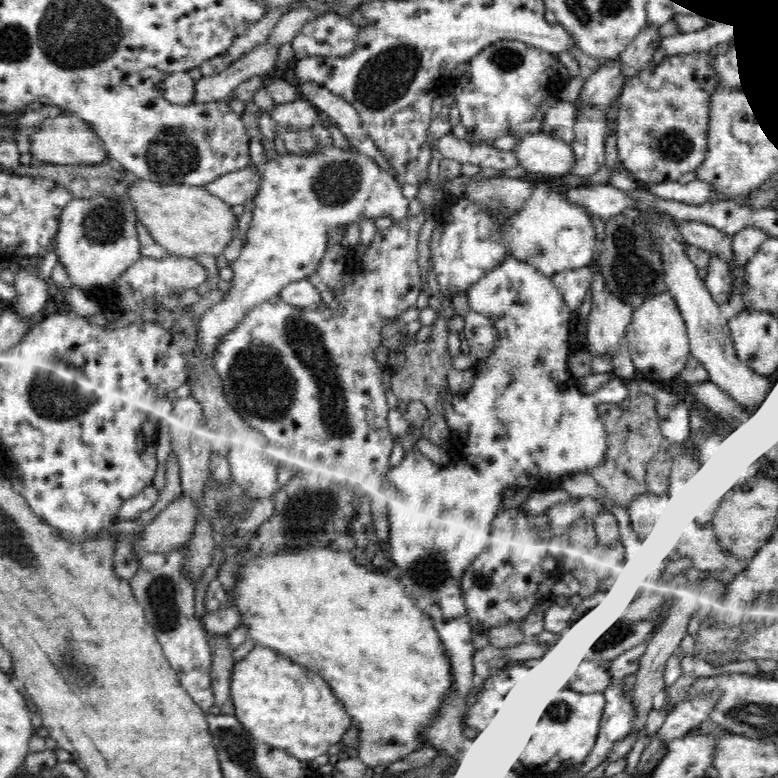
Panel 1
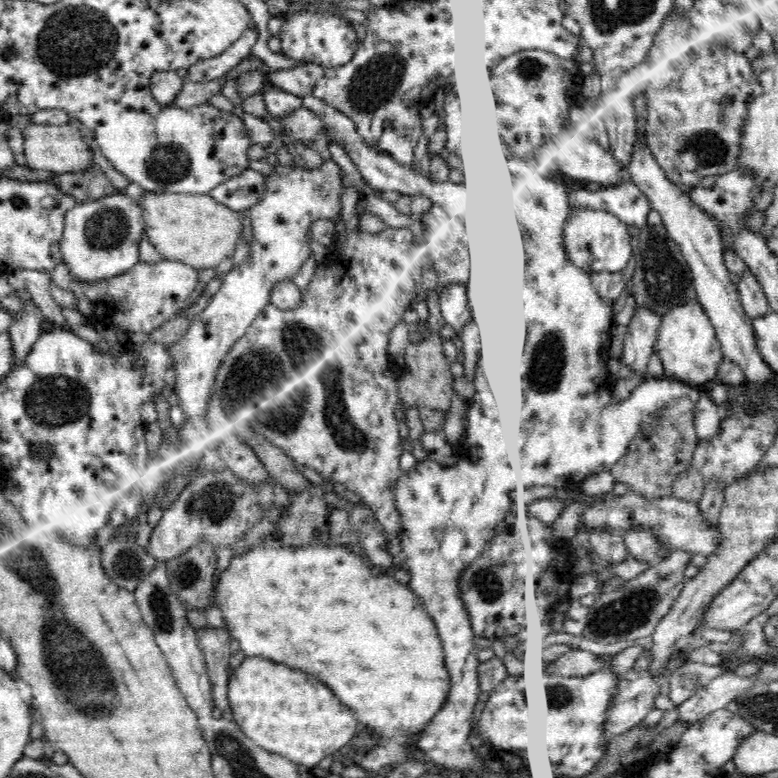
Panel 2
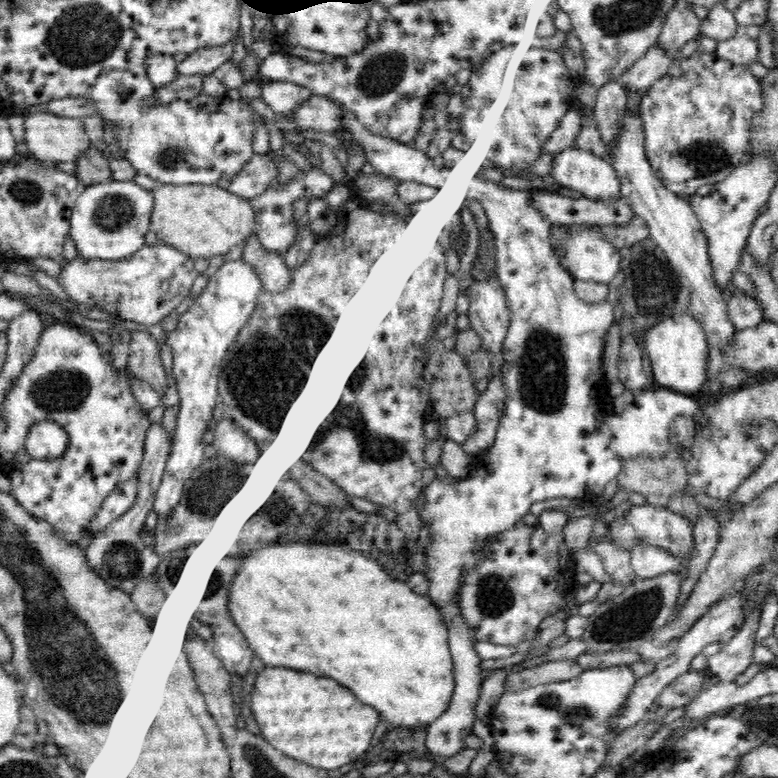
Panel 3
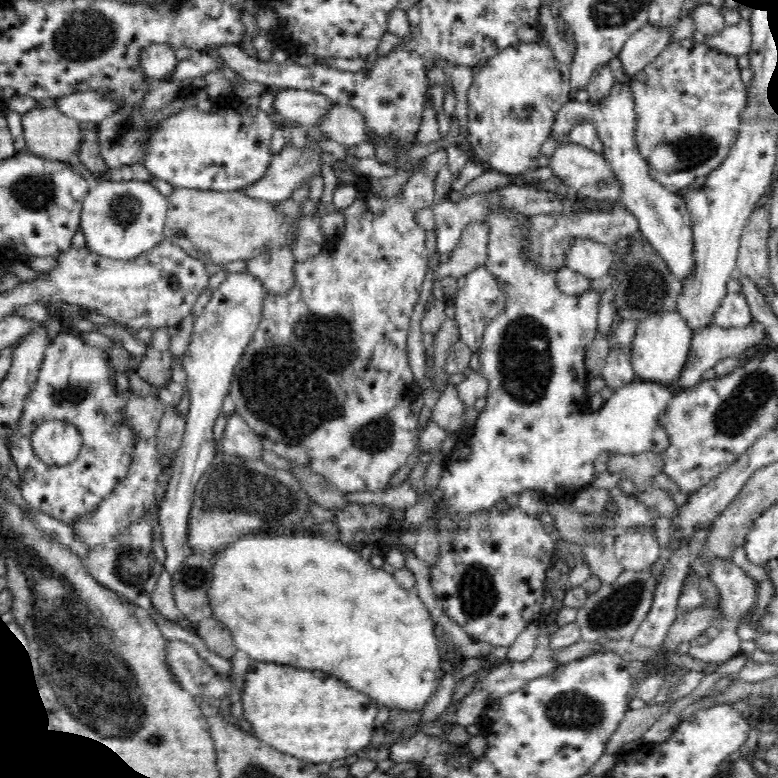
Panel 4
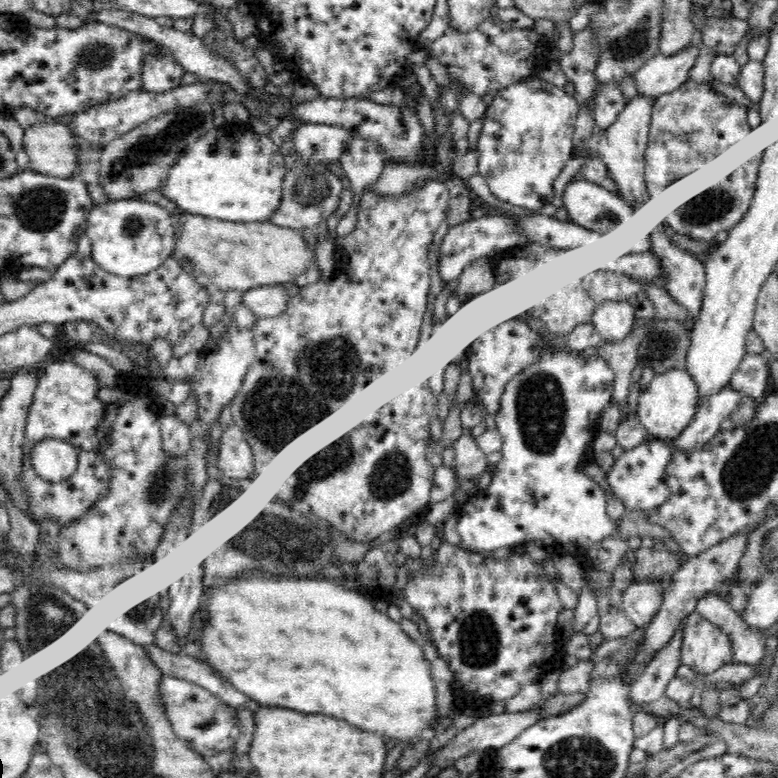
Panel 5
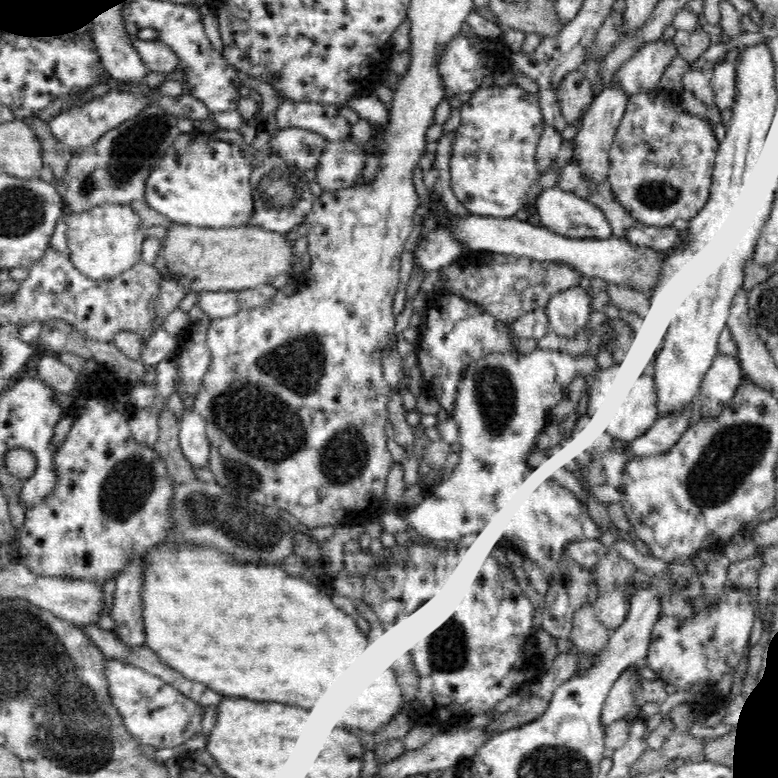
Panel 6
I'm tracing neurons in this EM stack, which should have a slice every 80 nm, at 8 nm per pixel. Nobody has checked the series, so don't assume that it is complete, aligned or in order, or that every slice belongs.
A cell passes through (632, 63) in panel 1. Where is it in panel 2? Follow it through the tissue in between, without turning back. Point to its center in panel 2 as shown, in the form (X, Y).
(668, 43)

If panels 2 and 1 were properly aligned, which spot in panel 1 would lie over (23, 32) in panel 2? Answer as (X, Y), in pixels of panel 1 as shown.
(24, 22)

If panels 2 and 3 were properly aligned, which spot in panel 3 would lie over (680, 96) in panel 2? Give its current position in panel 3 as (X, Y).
(678, 107)

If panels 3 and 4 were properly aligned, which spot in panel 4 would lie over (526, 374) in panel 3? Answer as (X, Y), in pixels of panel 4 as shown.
(508, 364)

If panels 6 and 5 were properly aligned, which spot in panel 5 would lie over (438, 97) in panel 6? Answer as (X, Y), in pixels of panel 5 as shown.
(470, 91)

